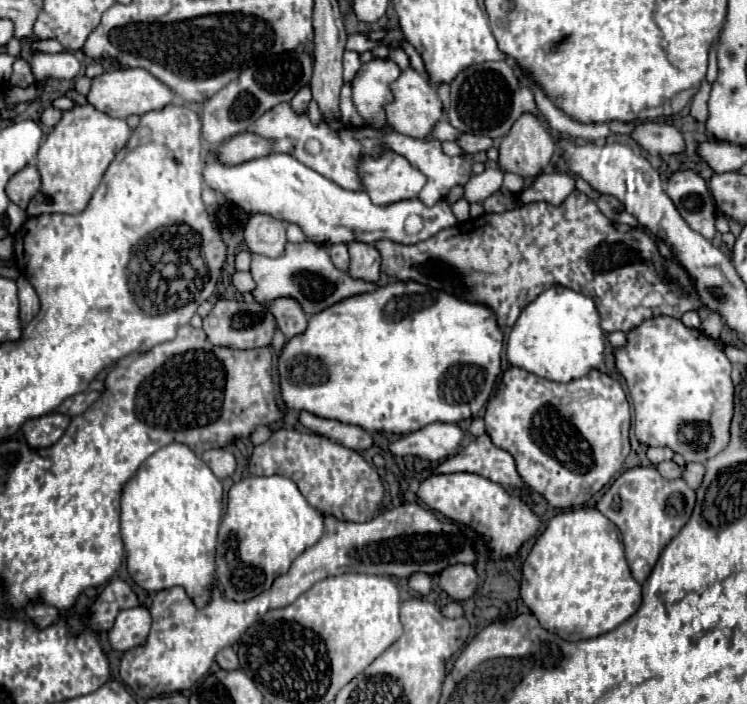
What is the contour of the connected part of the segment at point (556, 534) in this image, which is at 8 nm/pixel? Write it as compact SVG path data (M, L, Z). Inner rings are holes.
M597 508L561 512L547 522L547 528L537 538L535 546L523 562L519 584L521 600L545 630L557 634L563 640L585 640L613 630L635 614L641 604L641 584L631 576L619 534L619 528Z

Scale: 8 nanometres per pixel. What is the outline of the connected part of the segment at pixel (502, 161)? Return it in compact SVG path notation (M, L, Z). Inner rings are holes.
M523 114L499 144L499 168L521 178L533 178L549 164L553 150L555 138L541 126L541 120Z

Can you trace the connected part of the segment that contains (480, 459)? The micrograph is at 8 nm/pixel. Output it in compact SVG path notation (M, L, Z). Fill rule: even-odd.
M487 434L477 436L467 448L463 448L453 458L447 458L437 468L439 474L451 474L451 472L473 472L479 474L491 482L497 482L501 486L515 486L523 494L529 494L531 490L523 482L523 478L517 472L513 456L497 448Z

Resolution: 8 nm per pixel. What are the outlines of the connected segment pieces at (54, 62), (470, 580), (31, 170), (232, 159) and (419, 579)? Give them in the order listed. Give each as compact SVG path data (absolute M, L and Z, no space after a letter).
M71 52L59 54L35 54L31 60L31 72L37 82L57 78L57 80L71 80L79 76L81 64Z
M457 564L457 566L449 566L445 568L439 576L437 576L441 588L451 596L455 598L457 602L463 602L463 600L469 600L473 594L475 594L475 588L477 588L477 572L473 566L463 566L463 564Z
M25 166L23 170L19 170L17 174L11 176L5 192L11 202L15 202L19 208L25 210L29 200L33 198L33 194L39 190L39 186L41 186L39 170L35 166Z
M243 132L239 136L233 136L227 140L227 144L215 148L217 156L225 164L241 164L247 160L253 160L255 156L267 156L273 152L273 142L261 138L253 132Z
M413 574L409 578L409 586L413 590L417 590L421 596L429 596L431 594L431 578L427 574Z

